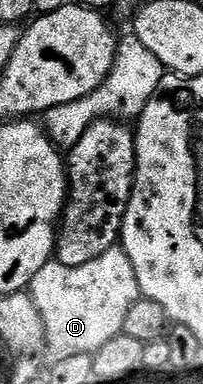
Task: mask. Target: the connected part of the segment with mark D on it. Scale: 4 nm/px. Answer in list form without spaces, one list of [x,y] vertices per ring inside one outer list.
[[[120,245],[102,253],[102,257],[94,257],[94,261],[86,261],[86,265],[71,267],[55,261],[42,265],[34,273],[30,294],[42,317],[46,355],[52,363],[66,361],[66,357],[95,355],[106,341],[122,334],[130,305],[141,298],[134,265]]]

